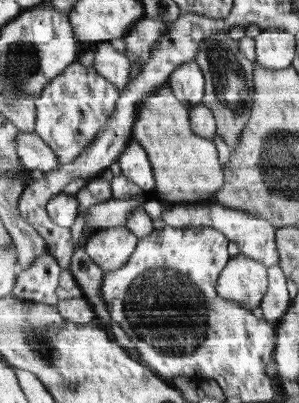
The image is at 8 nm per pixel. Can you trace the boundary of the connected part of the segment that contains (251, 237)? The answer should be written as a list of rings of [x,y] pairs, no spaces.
[[[215,199],[203,203],[181,203],[175,204],[170,210],[164,211],[162,219],[166,225],[179,229],[188,227],[208,226],[222,231],[228,237],[228,241],[236,243],[239,252],[248,258],[260,260],[264,265],[271,267],[280,262],[280,251],[276,246],[276,226],[270,221],[254,215],[247,210],[241,211],[224,206]]]

